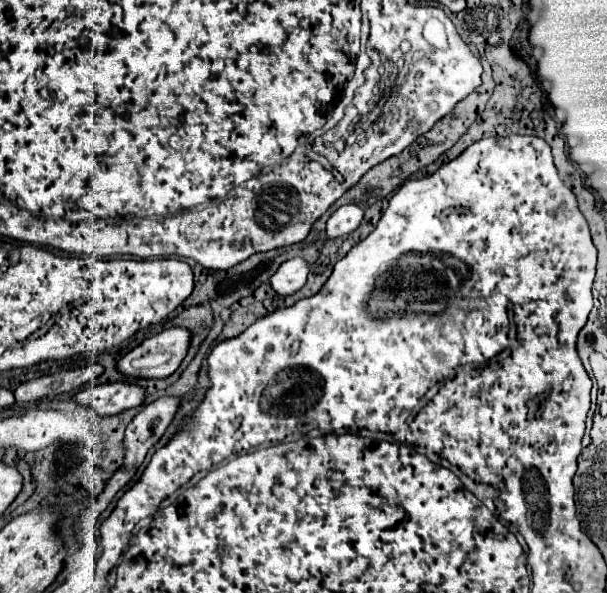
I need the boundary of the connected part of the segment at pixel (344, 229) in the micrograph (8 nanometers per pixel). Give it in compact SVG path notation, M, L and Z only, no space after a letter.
M343 205L339 207L327 221L327 237L343 237L355 231L363 219L363 209L359 205Z

